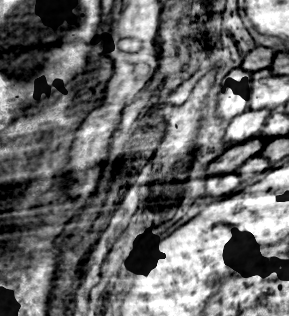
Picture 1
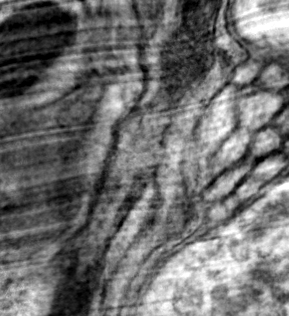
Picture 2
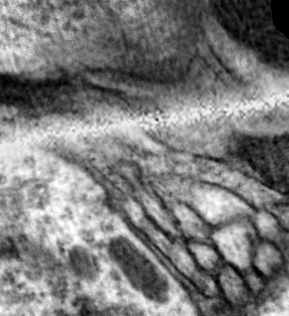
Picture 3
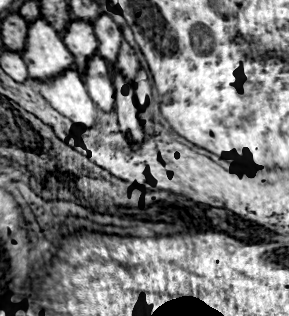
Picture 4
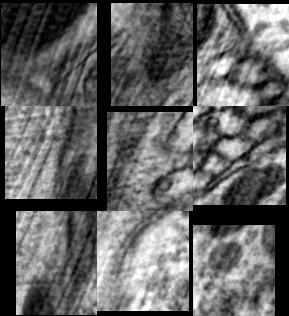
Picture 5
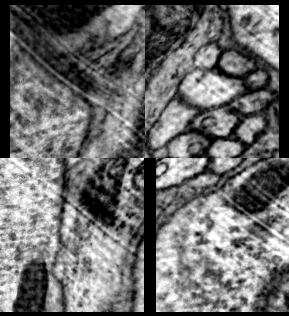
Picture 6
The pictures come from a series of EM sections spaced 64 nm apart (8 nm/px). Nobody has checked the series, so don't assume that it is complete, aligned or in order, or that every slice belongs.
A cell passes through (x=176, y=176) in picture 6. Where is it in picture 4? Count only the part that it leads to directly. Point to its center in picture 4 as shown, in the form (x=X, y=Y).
(x=129, y=118)

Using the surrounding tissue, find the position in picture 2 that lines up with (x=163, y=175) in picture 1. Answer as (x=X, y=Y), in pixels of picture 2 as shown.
(x=167, y=200)

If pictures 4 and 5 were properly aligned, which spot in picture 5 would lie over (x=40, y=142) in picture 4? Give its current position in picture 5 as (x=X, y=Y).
(x=163, y=75)

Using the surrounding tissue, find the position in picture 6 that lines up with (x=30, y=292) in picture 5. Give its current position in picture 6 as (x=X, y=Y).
(x=24, y=280)

